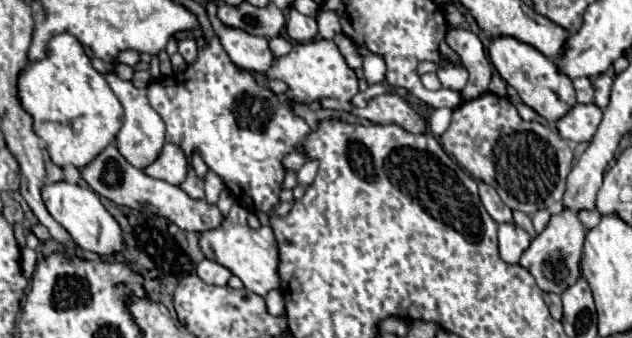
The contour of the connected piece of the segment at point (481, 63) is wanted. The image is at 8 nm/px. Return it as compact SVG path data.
M452 28L446 34L446 44L460 54L460 60L470 74L468 84L462 90L462 98L472 100L486 94L492 78L492 64L484 54L484 46L480 38L470 30Z

